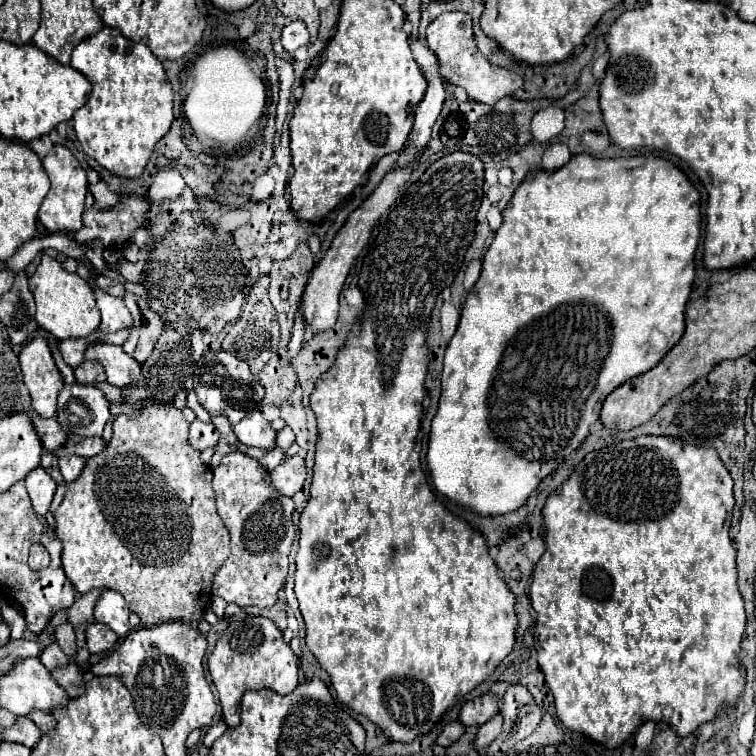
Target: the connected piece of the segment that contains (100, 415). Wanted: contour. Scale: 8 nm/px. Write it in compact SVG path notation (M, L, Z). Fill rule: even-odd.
M65 385L57 401L57 421L67 433L101 435L109 419L109 401L95 385Z

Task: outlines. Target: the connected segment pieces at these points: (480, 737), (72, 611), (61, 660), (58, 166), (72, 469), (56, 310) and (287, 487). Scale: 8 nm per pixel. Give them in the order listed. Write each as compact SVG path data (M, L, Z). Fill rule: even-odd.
M495 715L491 721L487 721L485 725L479 727L479 731L477 731L477 735L475 735L475 741L473 741L475 751L485 749L485 747L501 733L501 723L503 723L501 715Z
M93 589L85 595L77 595L75 603L67 609L67 621L71 627L87 627L91 623L95 623L93 619L93 607L99 599L99 595L103 593L103 589Z
M57 643L47 645L47 649L39 655L39 661L41 661L49 671L59 669L59 667L65 667L65 665L69 665L69 663L71 663L71 659L69 659L69 657L65 657L65 653L59 649L59 645L57 645Z
M55 145L45 157L43 167L47 171L47 177L51 181L51 189L47 197L43 199L39 207L39 221L47 227L51 233L73 233L83 227L81 215L85 209L85 195L87 195L87 177L81 169L79 161L73 157L73 153L65 145Z
M77 455L59 457L59 469L63 473L65 483L73 483L79 477L79 473L83 471L83 467L85 467L85 459L81 459Z
M43 257L41 265L29 279L29 289L37 305L37 323L39 327L53 333L57 339L69 337L87 337L99 327L99 309L95 307L95 295L91 285L81 279L77 273L69 273L53 257Z
M301 455L287 457L281 465L277 465L271 471L271 483L275 485L275 489L289 497L303 487L305 477L307 477L307 469L305 469L305 459Z

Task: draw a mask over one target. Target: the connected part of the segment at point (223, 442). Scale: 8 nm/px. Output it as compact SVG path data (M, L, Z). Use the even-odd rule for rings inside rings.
M219 415L219 417L213 417L211 421L219 429L219 433L221 433L219 443L215 447L215 457L211 459L211 467L217 467L219 461L221 461L221 457L227 455L227 453L231 453L231 451L241 451L241 453L249 453L251 451L247 445L243 445L243 443L239 443L239 439L235 439L233 427L231 427L231 423L225 417Z

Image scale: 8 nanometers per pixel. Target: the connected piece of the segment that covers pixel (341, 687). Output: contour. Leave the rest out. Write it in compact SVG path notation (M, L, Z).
M463 151L441 157L415 183L407 187L405 195L389 211L383 229L367 245L363 267L359 271L359 289L365 295L365 311L361 323L357 323L357 327L349 333L345 347L337 355L337 363L325 375L321 375L311 395L311 409L315 411L317 417L319 439L315 451L311 497L299 517L299 551L297 551L297 571L295 571L295 595L299 599L299 609L307 627L305 645L315 655L319 665L329 673L337 699L349 709L353 709L355 713L361 713L367 719L371 719L375 725L379 725L389 735L391 741L401 741L401 743L411 743L417 737L427 735L453 705L457 705L479 683L487 681L493 675L495 667L515 647L515 629L517 629L515 595L509 591L505 581L497 575L497 565L487 553L483 535L471 529L465 521L451 515L437 501L435 493L429 489L427 479L419 465L421 439L417 439L419 423L423 416L421 403L425 397L425 373L429 363L423 329L429 323L435 297L441 293L445 285L449 285L455 279L455 275L463 265L465 251L471 245L475 235L475 225L477 225L475 215L481 205L481 199L483 199L483 163L475 155Z

